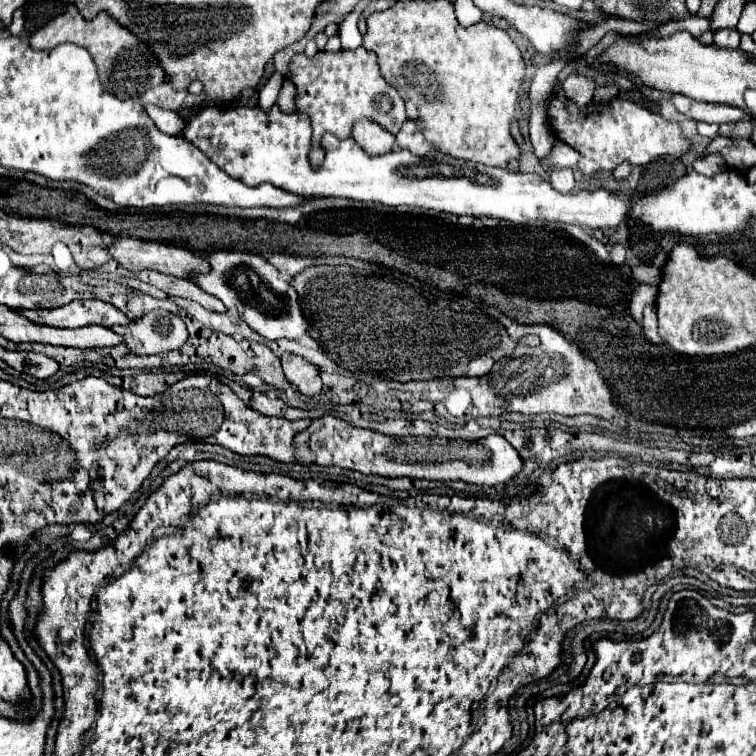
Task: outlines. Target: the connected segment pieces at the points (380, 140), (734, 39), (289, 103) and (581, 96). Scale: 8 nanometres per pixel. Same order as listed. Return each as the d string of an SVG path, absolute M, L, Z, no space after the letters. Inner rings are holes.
M358 120L352 128L352 138L368 154L384 154L390 152L394 146L394 136L372 120Z
M716 30L714 44L720 48L738 48L740 46L740 32L738 30Z
M284 80L276 104L280 106L280 110L284 110L288 114L296 112L296 86L292 84L292 80Z
M570 74L564 82L562 82L562 88L566 92L566 96L570 100L574 100L580 108L588 106L592 102L592 96L594 96L594 80L588 78L588 76L582 76L582 74Z

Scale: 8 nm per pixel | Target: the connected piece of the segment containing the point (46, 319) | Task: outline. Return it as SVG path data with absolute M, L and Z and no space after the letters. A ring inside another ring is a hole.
M76 300L68 306L52 308L52 310L18 310L18 314L26 316L28 320L44 326L56 328L82 328L90 324L98 326L114 326L114 324L128 324L130 320L112 304L104 304L100 300Z

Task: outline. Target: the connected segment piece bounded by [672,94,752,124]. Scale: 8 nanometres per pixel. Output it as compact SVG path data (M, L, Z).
M672 96L674 106L686 114L692 120L702 122L714 122L714 124L726 124L726 122L738 122L738 120L752 120L752 114L728 104L710 104L710 102L696 102L686 96Z

